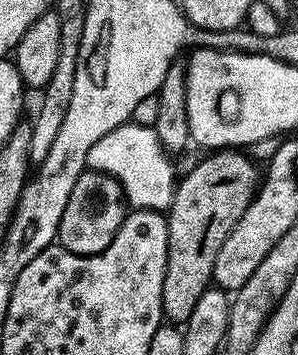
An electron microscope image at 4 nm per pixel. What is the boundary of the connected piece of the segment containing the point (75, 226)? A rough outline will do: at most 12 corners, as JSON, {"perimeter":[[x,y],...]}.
{"perimeter":[[87,169],[72,185],[57,242],[77,255],[112,245],[122,184]]}

